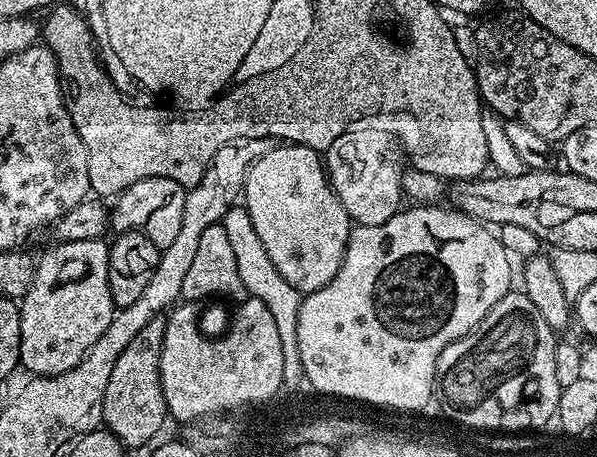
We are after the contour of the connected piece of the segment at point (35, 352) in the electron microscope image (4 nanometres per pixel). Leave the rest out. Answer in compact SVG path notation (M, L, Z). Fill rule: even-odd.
M100 239L97 241L61 241L52 244L52 249L44 255L43 258L38 258L35 267L35 278L29 287L29 291L21 299L19 305L19 318L21 319L21 343L19 344L19 363L25 370L28 369L28 374L37 377L52 377L53 375L61 375L65 371L69 371L73 367L77 367L77 363L81 363L81 359L86 355L93 343L97 343L97 339L101 339L101 335L105 335L105 327L109 327L109 323L115 318L117 306L111 288L109 287L109 245L106 240Z

